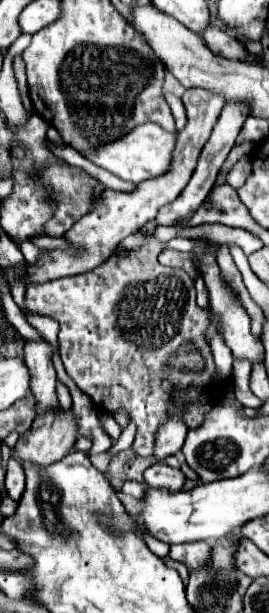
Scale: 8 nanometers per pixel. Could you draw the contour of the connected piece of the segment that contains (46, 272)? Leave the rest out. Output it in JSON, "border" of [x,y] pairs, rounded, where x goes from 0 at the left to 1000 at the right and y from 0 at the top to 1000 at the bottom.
{"border":[[[688,147],[680,170],[695,179],[695,202],[658,222],[658,241],[643,251],[643,271],[636,271],[628,284],[613,284],[599,290],[569,290],[539,300],[524,297],[509,303],[509,310],[480,313],[480,316],[390,310],[361,330],[361,339],[338,343],[331,349],[316,349],[301,359],[286,359],[279,369],[249,378],[257,405],[271,405],[286,411],[264,414],[257,408],[227,408],[227,405],[160,408],[130,431],[93,431],[86,450],[78,450],[93,457],[93,463],[160,463],[182,457],[212,457],[227,450],[279,450],[279,447],[309,447],[309,444],[361,437],[420,414],[420,408],[442,401],[450,392],[465,392],[480,382],[502,382],[539,362],[554,362],[584,352],[584,343],[599,336],[643,330],[673,316],[673,310],[695,303],[695,297],[732,271],[747,245],[770,235],[784,212],[822,186],[822,176],[836,166],[807,153],[777,153],[770,147]]]}

